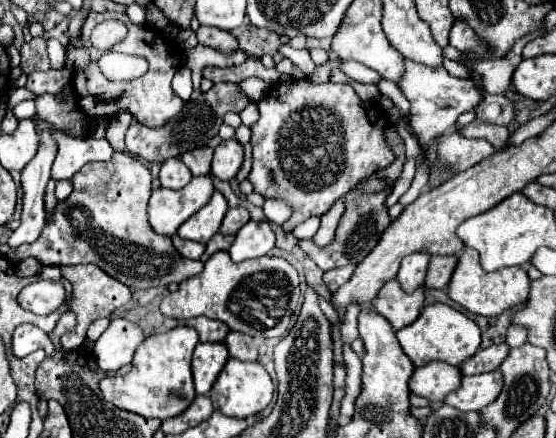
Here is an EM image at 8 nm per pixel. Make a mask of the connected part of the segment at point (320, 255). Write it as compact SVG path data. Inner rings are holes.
M380 193L380 197L368 197L368 201L364 201L364 205L356 205L356 209L348 209L348 217L342 217L340 223L338 223L336 239L334 239L332 245L320 249L320 247L314 245L312 239L300 239L298 247L324 271L360 263L372 251L372 247L376 245L380 233L390 225L388 209L384 207L386 197L388 197L388 193Z

